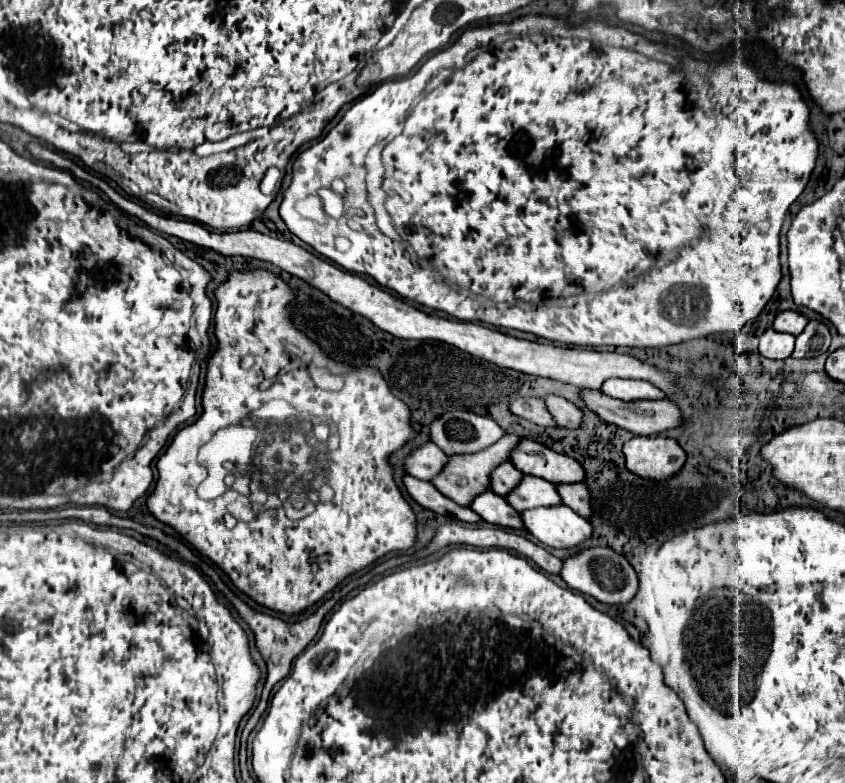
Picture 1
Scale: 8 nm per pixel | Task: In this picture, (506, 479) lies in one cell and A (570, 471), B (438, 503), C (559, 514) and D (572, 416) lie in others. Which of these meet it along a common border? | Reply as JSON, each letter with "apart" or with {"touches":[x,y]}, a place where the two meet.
{"A":{"touches":[515,467]},"B":"apart","C":"apart","D":"apart"}

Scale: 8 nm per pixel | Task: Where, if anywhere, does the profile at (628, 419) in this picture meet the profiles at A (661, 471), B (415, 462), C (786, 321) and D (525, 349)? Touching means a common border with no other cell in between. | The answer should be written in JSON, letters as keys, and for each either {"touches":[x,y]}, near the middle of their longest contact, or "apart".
{"A":{"touches":[647,435]},"B":"apart","C":"apart","D":{"touches":[590,388]}}

